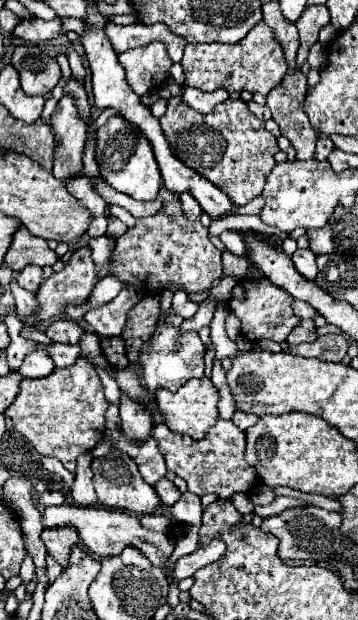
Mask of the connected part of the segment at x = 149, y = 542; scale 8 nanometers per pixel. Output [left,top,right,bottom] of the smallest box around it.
[42,505,176,569]

